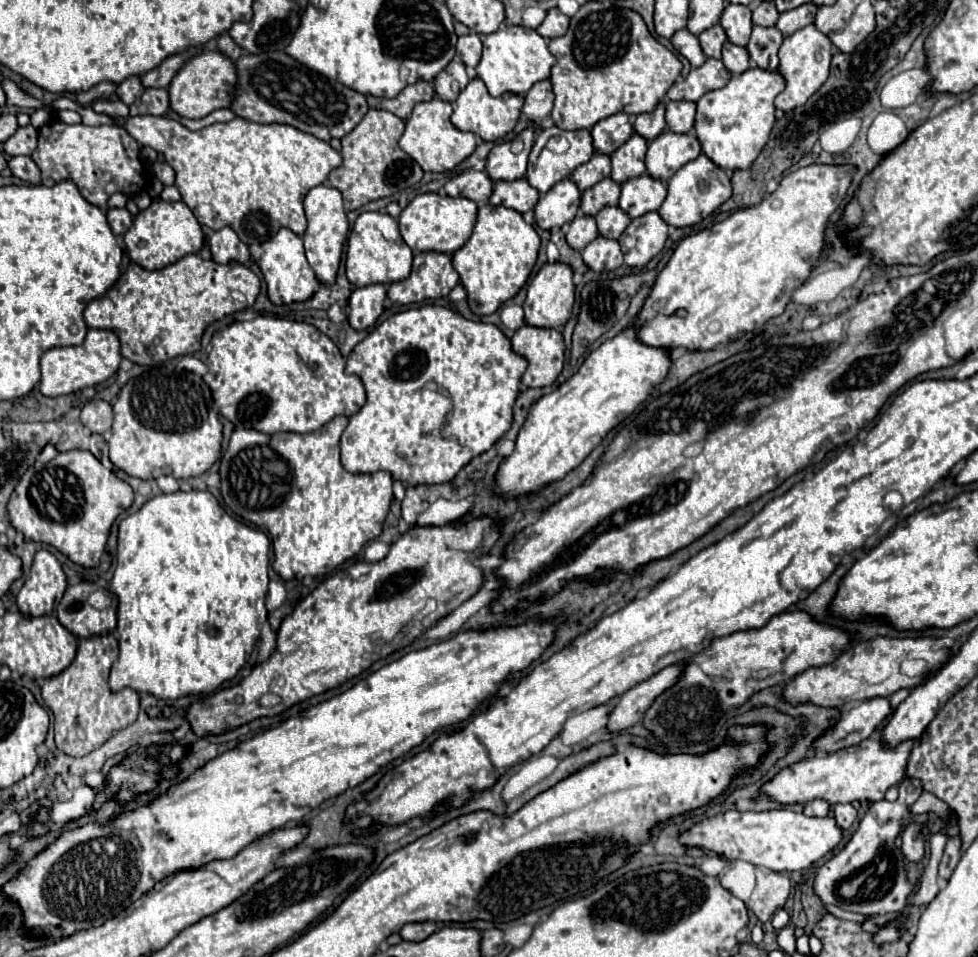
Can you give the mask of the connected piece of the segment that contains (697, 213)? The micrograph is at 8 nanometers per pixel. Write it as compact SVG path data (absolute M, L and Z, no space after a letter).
M702 153L698 159L678 169L674 177L668 181L668 197L664 199L658 213L668 225L690 227L690 225L700 223L704 217L708 217L718 205L730 199L730 195L732 195L732 183L730 183L728 173Z

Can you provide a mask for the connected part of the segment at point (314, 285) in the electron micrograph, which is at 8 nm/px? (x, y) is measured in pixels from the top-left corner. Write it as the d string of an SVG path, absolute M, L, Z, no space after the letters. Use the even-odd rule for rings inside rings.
M282 227L272 239L262 243L262 251L264 253L262 253L258 265L260 265L260 271L262 271L266 287L268 287L268 297L274 305L306 301L320 289L320 281L316 279L314 271L310 269L310 265L306 261L300 235Z

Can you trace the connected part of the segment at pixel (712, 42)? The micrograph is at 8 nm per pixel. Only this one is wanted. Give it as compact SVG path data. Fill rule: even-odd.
M714 25L706 31L702 31L698 35L700 39L700 45L702 45L702 51L706 57L714 57L714 59L722 59L722 45L726 43L726 31L722 29L722 25Z

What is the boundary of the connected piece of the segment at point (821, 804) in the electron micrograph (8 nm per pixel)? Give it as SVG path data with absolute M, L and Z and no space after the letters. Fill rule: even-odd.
M814 799L804 805L804 815L808 817L828 817L830 815L830 803L824 799Z

